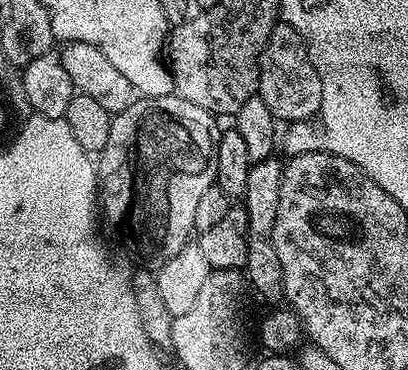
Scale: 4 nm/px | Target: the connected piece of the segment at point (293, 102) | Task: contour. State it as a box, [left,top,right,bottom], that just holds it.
[257,21,321,124]

